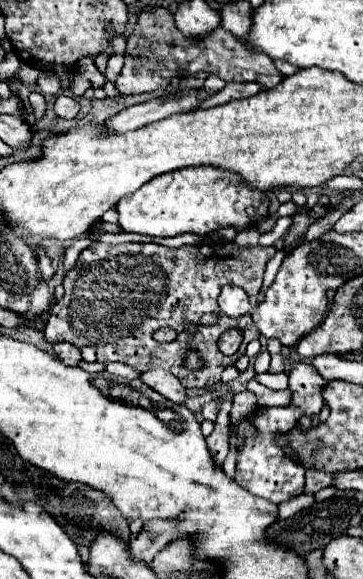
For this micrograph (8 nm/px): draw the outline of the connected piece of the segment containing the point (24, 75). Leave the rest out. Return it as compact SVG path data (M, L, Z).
M24 64L19 70L18 80L20 80L22 84L26 84L26 86L34 86L40 73L40 70L32 68L32 66L28 66L28 64Z

